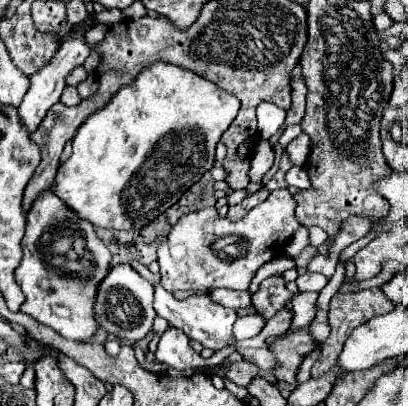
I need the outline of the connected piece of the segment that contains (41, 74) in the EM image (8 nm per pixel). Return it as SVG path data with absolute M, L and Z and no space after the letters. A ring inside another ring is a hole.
M77 30L67 42L63 42L63 44L59 46L57 54L53 56L53 60L49 60L49 64L31 76L31 88L29 88L29 92L25 94L21 106L17 108L21 126L23 126L29 134L37 130L37 124L41 124L41 120L43 120L45 114L47 114L47 110L49 110L55 102L59 102L61 92L63 92L63 88L65 88L65 78L69 76L69 72L71 72L75 66L81 66L81 64L85 62L85 58L89 56L89 46L83 42L81 36L83 36L83 32Z

